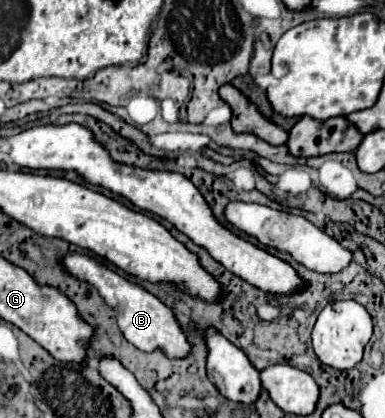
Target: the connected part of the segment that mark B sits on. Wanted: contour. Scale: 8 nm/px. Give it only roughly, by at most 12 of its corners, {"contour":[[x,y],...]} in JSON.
{"contour":[[68,255],[66,269],[94,285],[122,335],[146,353],[190,355],[186,333],[156,295]]}

